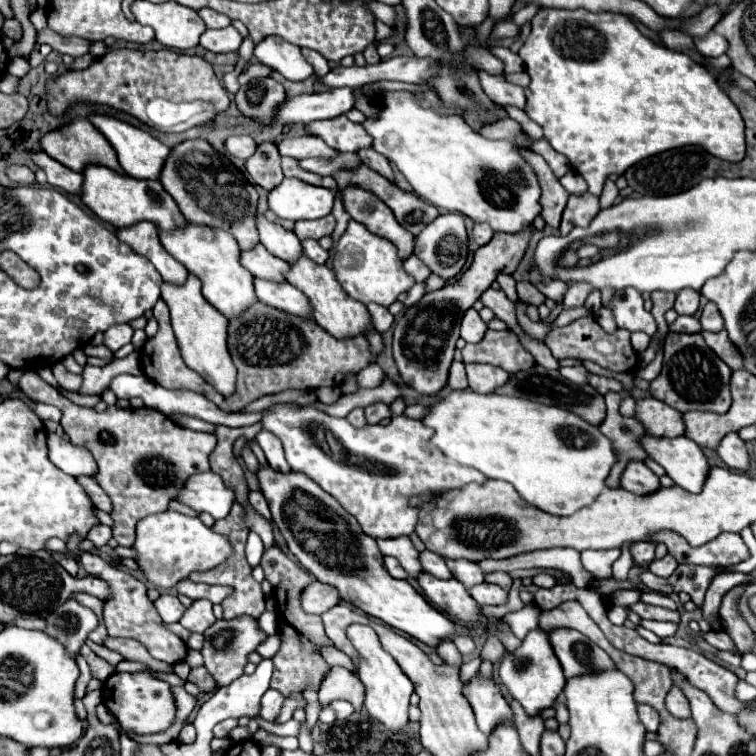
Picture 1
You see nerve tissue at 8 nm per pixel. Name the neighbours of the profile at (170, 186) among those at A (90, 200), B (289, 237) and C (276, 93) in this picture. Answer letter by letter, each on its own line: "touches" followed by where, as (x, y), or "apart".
A: touches (173, 200)
B: touches (256, 226)
C: apart

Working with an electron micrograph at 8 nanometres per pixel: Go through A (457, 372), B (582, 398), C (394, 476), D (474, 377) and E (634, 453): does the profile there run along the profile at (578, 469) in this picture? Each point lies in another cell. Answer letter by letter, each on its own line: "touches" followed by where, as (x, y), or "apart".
A: touches (460, 389)
B: touches (549, 405)
C: touches (450, 457)
D: touches (479, 393)
E: touches (612, 444)

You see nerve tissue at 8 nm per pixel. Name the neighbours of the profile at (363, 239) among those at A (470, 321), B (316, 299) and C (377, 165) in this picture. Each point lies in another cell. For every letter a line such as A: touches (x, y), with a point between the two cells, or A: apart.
A: apart
B: touches (345, 290)
C: apart

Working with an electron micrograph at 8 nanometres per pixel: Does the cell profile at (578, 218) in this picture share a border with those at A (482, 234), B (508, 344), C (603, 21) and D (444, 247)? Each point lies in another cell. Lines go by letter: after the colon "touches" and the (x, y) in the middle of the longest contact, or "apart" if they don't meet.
A: apart
B: apart
C: touches (592, 194)
D: apart

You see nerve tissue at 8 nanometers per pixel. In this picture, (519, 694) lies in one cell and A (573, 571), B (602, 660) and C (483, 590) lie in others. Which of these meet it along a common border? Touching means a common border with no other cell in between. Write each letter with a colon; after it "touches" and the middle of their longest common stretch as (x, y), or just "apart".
A: apart
B: touches (555, 655)
C: apart

